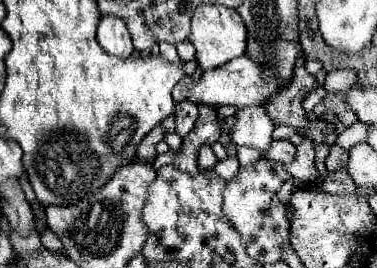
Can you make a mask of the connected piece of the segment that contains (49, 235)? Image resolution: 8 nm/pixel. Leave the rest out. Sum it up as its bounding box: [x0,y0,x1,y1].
[41,228,63,252]

